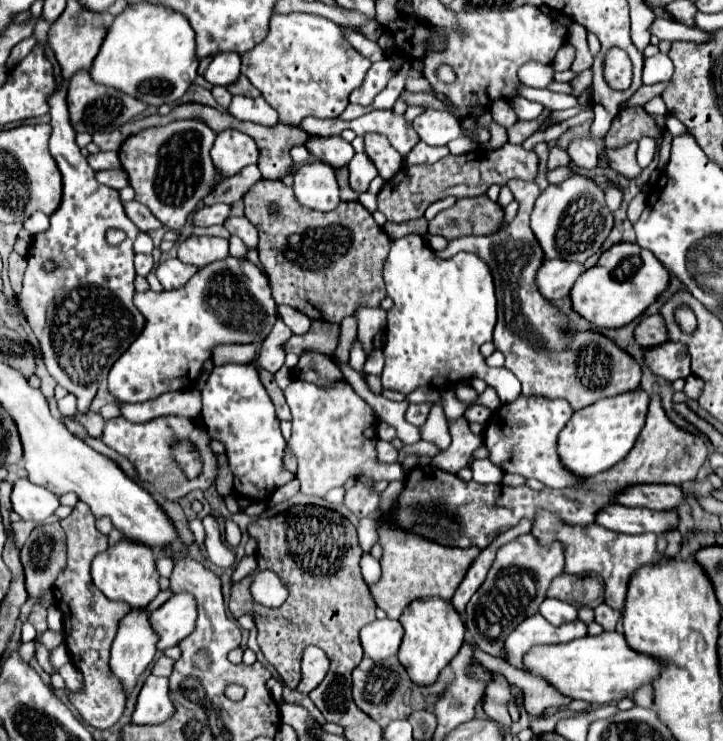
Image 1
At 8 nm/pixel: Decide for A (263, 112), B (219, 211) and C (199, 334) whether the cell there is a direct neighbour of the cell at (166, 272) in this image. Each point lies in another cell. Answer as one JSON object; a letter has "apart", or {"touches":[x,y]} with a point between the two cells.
{"A":"apart","B":"apart","C":{"touches":[183,285]}}

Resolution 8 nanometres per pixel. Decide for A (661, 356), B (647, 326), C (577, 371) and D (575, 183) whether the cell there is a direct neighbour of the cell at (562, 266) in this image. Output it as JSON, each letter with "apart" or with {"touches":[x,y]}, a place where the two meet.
{"A":"apart","B":"apart","C":{"touches":[537,285]},"D":{"touches":[565,259]}}

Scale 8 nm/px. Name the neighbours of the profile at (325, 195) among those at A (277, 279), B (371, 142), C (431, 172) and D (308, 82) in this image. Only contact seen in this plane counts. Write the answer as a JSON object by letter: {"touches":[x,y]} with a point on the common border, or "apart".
{"A":{"touches":[309,207]},"B":"apart","C":"apart","D":"apart"}

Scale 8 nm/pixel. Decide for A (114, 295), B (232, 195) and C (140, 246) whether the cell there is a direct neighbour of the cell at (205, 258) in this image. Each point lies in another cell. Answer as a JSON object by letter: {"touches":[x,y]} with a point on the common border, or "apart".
{"A":"apart","B":"apart","C":"apart"}

